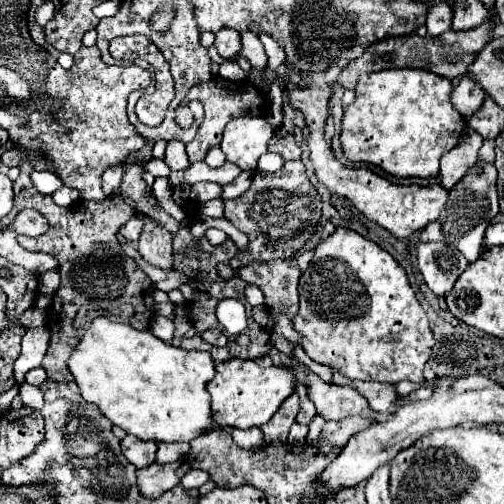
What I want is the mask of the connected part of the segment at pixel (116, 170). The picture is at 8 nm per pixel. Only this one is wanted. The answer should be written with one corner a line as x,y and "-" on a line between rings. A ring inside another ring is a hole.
109,167
109,169
103,173
103,193
105,193
105,195
119,193
121,177
123,177
123,169
121,169
121,167

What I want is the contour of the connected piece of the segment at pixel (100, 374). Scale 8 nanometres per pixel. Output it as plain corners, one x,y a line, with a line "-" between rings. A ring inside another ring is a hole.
101,315
91,321
81,343
73,351
69,371
73,373
87,403
97,405
113,425
139,439
191,443
215,425
211,397
207,393
207,383
215,377
215,365
207,351
185,351
161,341
151,331
137,331
127,323
111,321
109,317

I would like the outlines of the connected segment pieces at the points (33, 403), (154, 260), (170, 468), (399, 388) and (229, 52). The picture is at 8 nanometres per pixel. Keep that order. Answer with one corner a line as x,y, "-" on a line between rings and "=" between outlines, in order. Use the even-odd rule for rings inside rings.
23,385
21,387
21,399
23,399
23,405
27,407
33,407
33,409
41,409
43,407
43,391
39,387
33,387
33,385
=
147,221
143,225
141,237
139,237
139,255
149,265
161,267
165,271
173,269
173,249
171,249
171,233
157,225
155,221
=
177,461
177,463
167,463
167,465
161,465
161,463
149,465
147,469
137,471
137,489
143,497
155,499
167,489
179,485
181,477
189,469
191,467
187,465
187,461
=
400,381
395,386
398,395
405,396
417,390
417,387
431,387
431,385
433,385
431,381
427,381
427,383
419,383
419,384
412,383
410,381
=
221,29
217,35
215,35
215,49
217,53
223,57
223,59
229,59
229,57
235,57
237,51
239,51
239,41
241,41
241,35
235,33
233,29

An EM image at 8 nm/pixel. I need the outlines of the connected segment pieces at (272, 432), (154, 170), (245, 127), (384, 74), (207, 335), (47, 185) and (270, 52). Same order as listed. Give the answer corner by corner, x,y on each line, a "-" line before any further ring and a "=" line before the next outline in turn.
297,393
291,395
283,409
279,409
279,413
275,413
275,417
271,417
271,421
267,421
267,425
261,425
261,431
265,435
265,441
269,445
275,445
275,443
285,443
287,441
287,435
289,435
289,427
291,423
295,421
295,415
299,411
299,397
=
151,157
151,159
147,159
147,161
141,161
141,163
137,163
137,165
141,165
143,171
149,171
149,173
155,175
155,177
159,177
159,175
167,177
167,175
171,173
169,167
165,165
165,161
163,161
163,159
155,159
155,157
=
243,115
227,123
221,149
227,155
227,161
239,165
243,171
253,173
259,157
267,151
271,135
273,127
263,117
=
385,69
359,77
357,99
345,109
341,147
353,163
373,163
395,177
435,177
439,159
453,149
465,121
451,105
453,83
425,69
=
207,329
207,331
203,331
201,337
211,345
221,345
221,347
227,345
227,337
219,329
=
33,171
31,181
39,193
47,193
47,195
51,195
55,189
63,187
63,181
51,171
=
265,33
259,35
259,41
263,43
265,53
267,53
267,57
269,57
267,69
273,71
273,73
277,73
277,69
285,63
285,51
283,51
283,47
281,47
277,41
273,41
269,35
265,35

